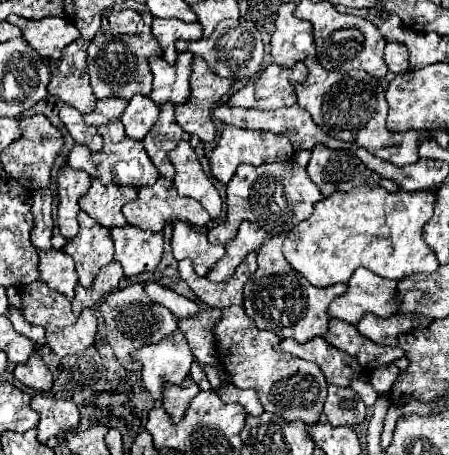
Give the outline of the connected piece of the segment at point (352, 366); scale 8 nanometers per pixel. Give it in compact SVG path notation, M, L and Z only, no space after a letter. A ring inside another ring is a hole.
M315 337L307 343L297 343L295 339L281 339L277 343L277 349L291 353L299 359L317 363L319 369L325 373L327 383L333 383L337 387L349 387L351 379L363 375L363 369L355 357L327 345L323 337Z

